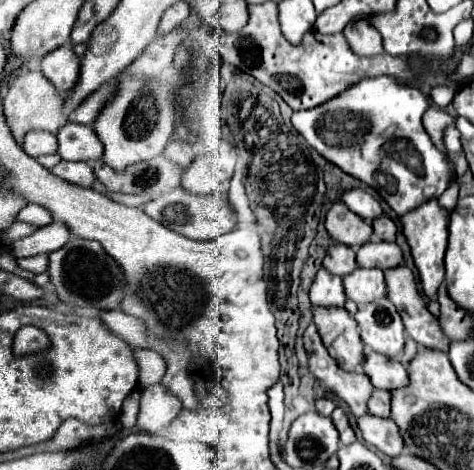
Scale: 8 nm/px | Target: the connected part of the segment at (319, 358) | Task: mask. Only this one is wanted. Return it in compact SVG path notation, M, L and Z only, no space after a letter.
M310 323L304 333L304 347L308 351L310 371L318 379L318 383L330 393L334 393L340 401L346 401L346 405L356 417L368 415L368 399L374 391L370 379L364 375L342 371L328 355L314 323Z

